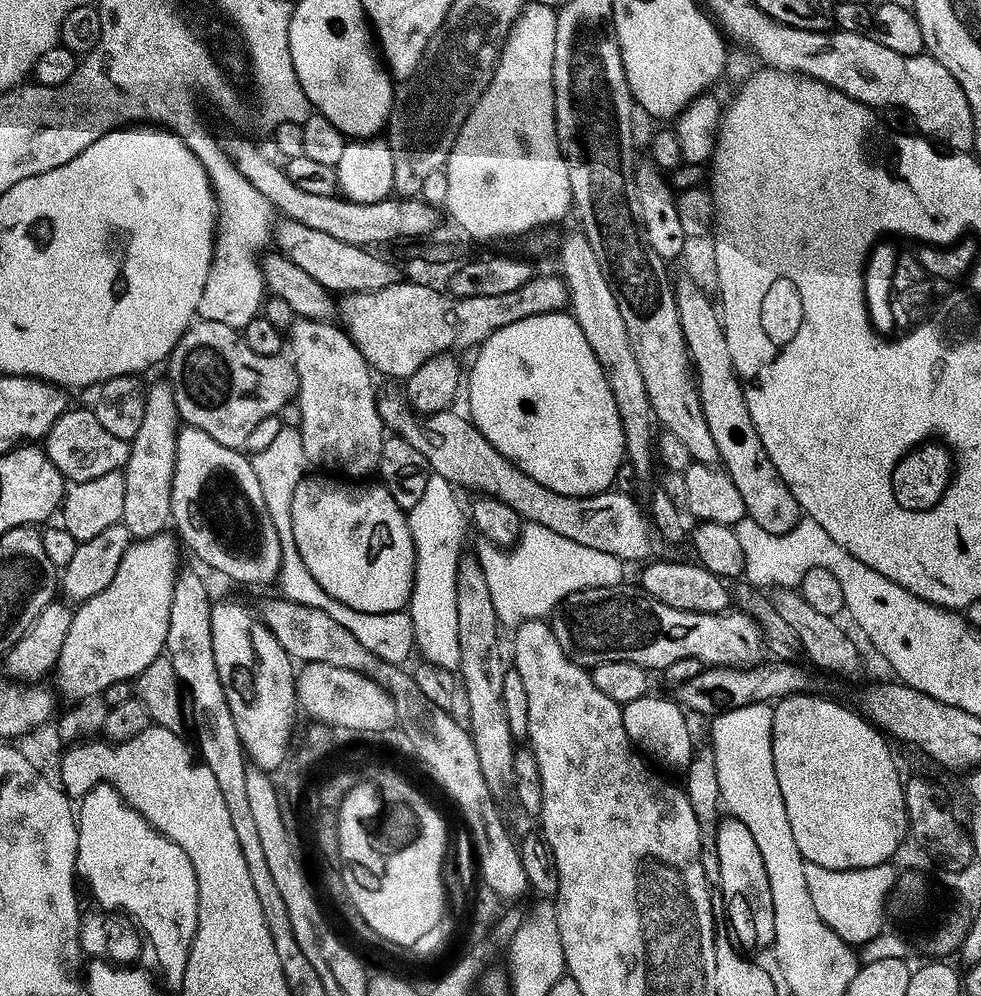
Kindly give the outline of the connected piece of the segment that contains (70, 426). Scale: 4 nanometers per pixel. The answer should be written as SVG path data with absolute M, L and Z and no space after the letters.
M69 407L50 426L44 436L42 447L46 455L54 462L54 466L64 475L65 481L72 484L90 482L94 478L102 478L102 474L110 474L123 469L128 462L129 441L110 434L98 422L95 411L91 407Z

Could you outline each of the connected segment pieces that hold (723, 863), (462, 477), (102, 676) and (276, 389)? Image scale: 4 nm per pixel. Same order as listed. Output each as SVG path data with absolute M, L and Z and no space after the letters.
M721 819L717 826L717 848L721 875L718 892L724 895L735 943L744 950L769 947L774 938L774 898L770 898L770 878L766 878L766 866L762 866L762 854L758 854L754 834L742 822Z
M381 395L378 407L385 429L414 446L426 458L431 471L446 478L457 489L469 488L473 494L495 497L498 502L505 503L516 511L521 521L529 525L546 526L546 530L556 536L570 538L578 542L578 546L590 546L590 550L614 554L625 562L644 562L653 555L651 552L655 550L656 542L658 543L654 525L649 513L636 505L635 495L609 490L598 492L594 496L567 496L554 490L546 490L542 482L534 482L530 474L518 470L518 466L498 454L498 450L494 450L494 446L486 442L484 435L467 415L459 416L456 410L449 410L434 412L421 418L412 411L403 395Z
M172 534L151 536L129 544L126 554L122 554L122 562L118 562L118 570L110 586L94 594L94 598L83 601L73 611L70 631L66 634L66 643L62 646L62 654L54 669L55 687L58 692L60 687L61 697L64 695L70 700L68 702L77 702L101 695L114 682L135 681L142 670L154 662L154 658L162 655L166 630L170 630L170 602L174 598L174 582L178 575L176 544L178 548L177 537Z
M197 319L168 357L167 368L181 421L231 448L243 446L262 418L279 414L300 391L296 365L287 355L254 354L243 335L222 322Z

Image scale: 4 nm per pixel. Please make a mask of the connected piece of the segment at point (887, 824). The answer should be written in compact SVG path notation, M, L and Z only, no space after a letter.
M797 694L785 696L772 709L772 753L774 754L774 774L778 774L778 790L782 790L782 802L786 802L786 818L790 818L790 830L794 834L794 842L798 842L798 850L809 864L817 864L830 870L854 870L869 868L879 864L887 864L892 855L900 848L904 836L909 835L908 815L904 801L902 775L892 761L892 752L888 749L889 741L859 711L851 712L832 700L823 700L820 694Z

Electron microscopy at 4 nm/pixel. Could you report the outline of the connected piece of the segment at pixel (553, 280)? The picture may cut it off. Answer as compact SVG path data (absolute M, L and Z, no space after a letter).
M533 275L526 286L518 290L510 290L510 294L490 294L489 296L453 296L447 291L439 292L428 284L404 284L397 282L382 290L373 292L349 292L338 300L338 318L345 331L356 343L356 348L363 354L369 368L384 376L401 376L407 378L418 370L430 358L455 353L455 348L472 348L484 343L502 326L510 326L510 322L522 322L527 316L537 316L547 312L561 311L569 303L568 288L559 275Z

